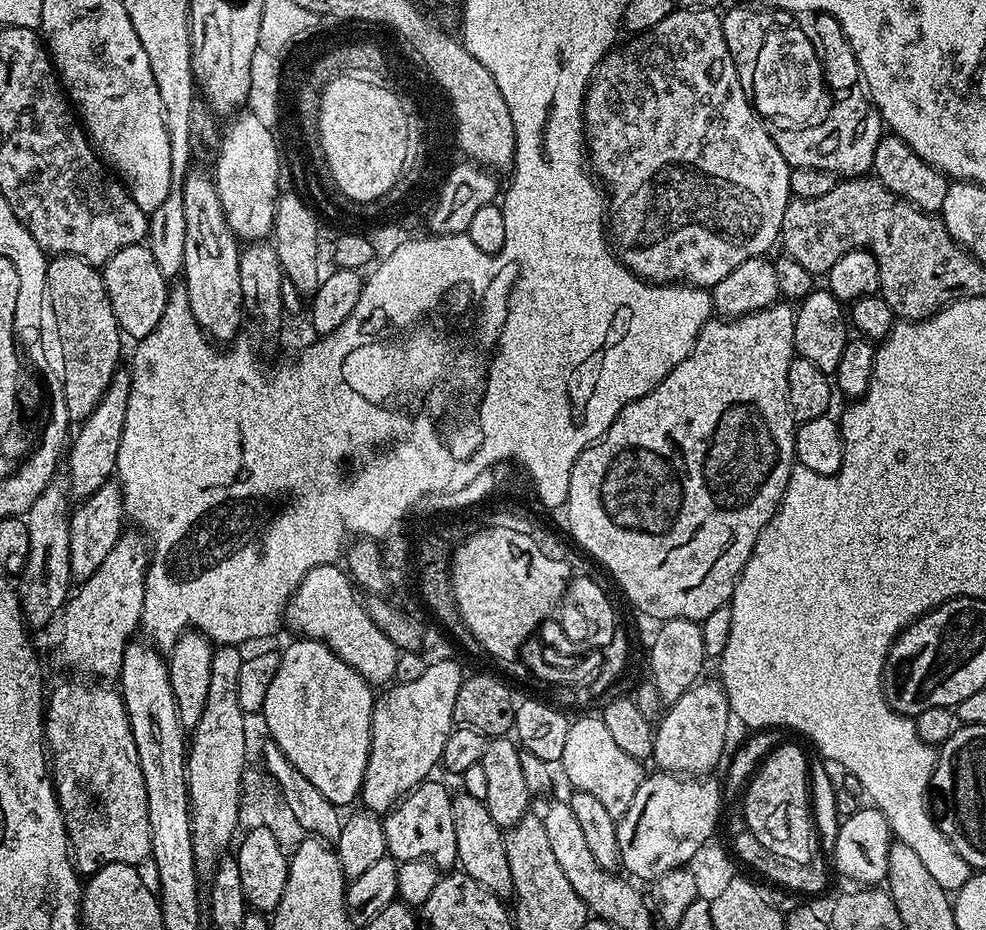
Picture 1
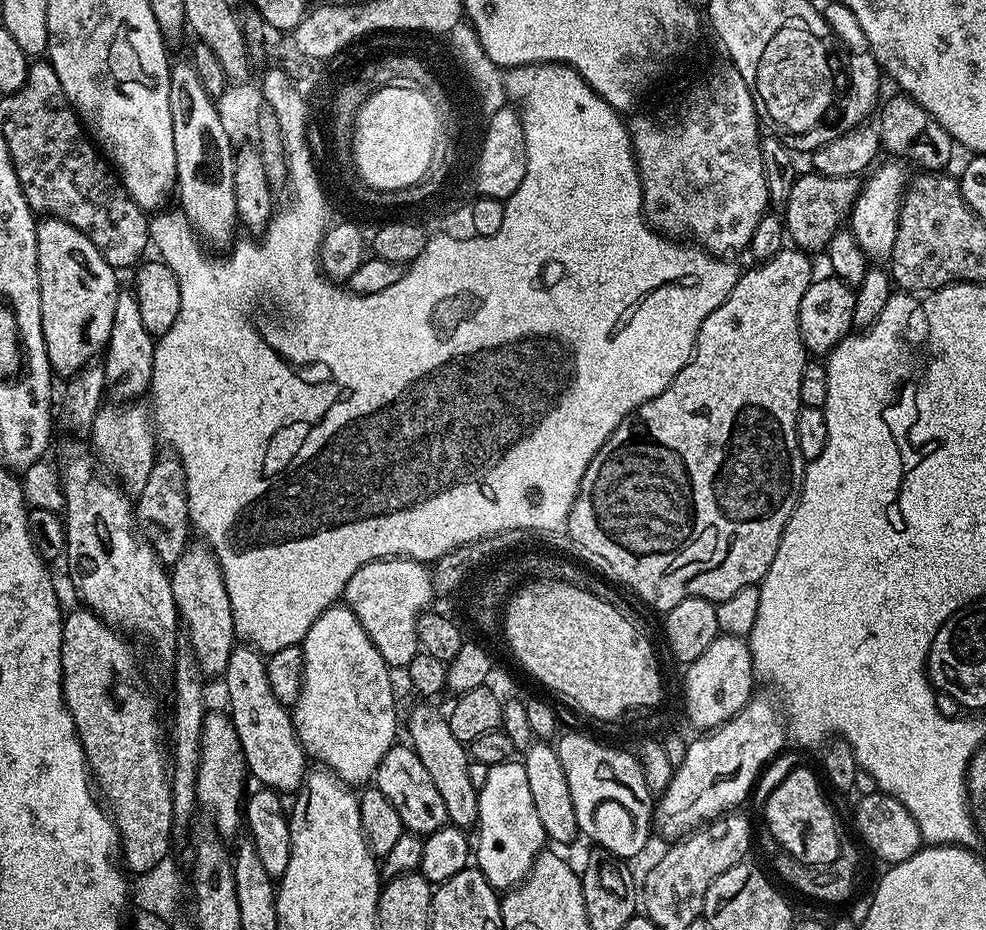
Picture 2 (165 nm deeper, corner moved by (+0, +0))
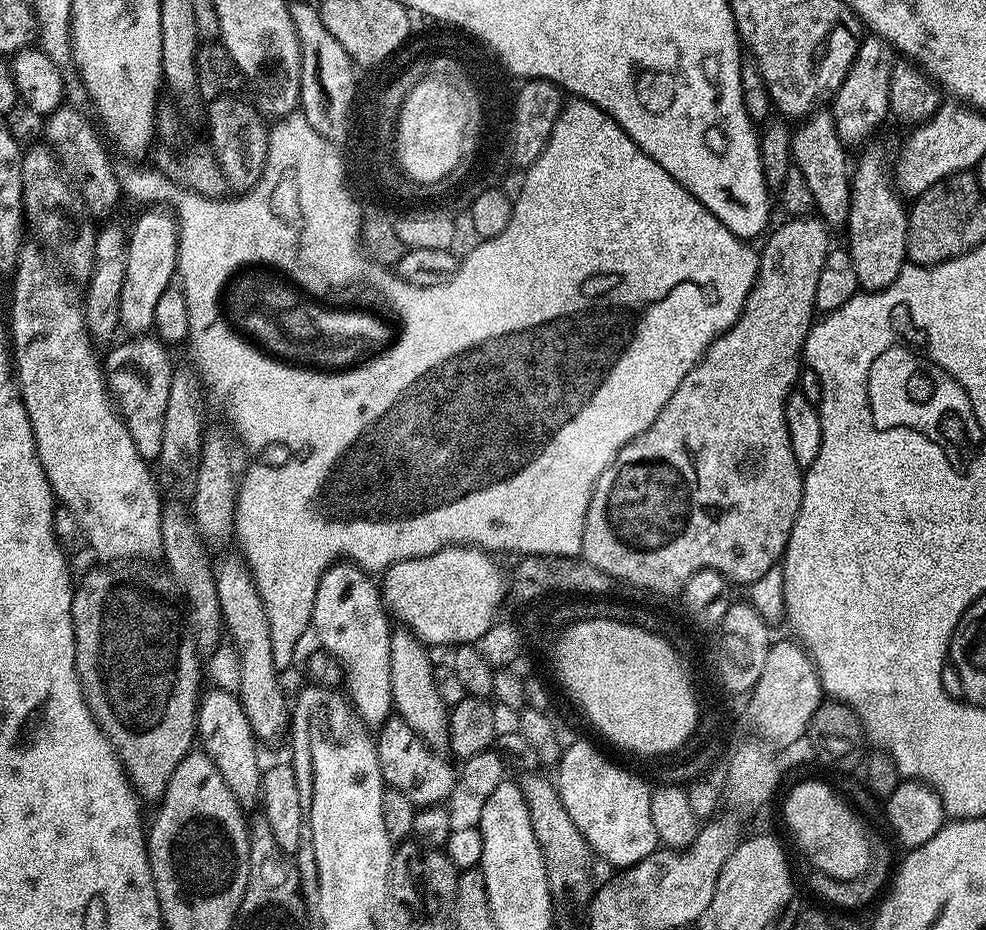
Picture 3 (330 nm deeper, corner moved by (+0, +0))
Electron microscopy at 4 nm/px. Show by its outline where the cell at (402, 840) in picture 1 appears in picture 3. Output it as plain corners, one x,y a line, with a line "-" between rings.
399,718
385,720
379,725
375,742
378,766
382,770
385,785
398,790
398,794
405,796
417,809
443,805
444,799
452,791
457,791
457,769
451,768
443,760
445,757
433,750
404,720

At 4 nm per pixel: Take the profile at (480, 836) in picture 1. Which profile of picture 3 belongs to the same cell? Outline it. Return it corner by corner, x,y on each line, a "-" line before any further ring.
400,626
393,631
390,638
392,706
399,719
404,720
433,750
443,753
448,748
449,709
442,702
442,698
438,698
432,673
434,661
428,657
428,652
426,645
407,628

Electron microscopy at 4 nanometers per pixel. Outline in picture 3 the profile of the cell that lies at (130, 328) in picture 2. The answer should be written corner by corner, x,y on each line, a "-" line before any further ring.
152,206
136,220
128,232
126,254
126,278
122,281
122,303
120,305
120,327
132,336
143,336
153,331
154,310
158,298
167,288
173,287
177,275
178,229
175,215
167,207

